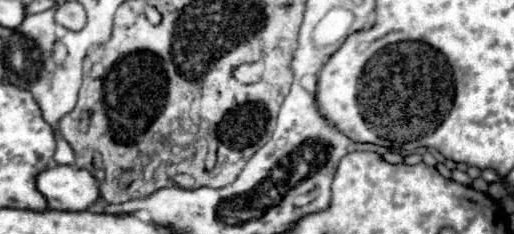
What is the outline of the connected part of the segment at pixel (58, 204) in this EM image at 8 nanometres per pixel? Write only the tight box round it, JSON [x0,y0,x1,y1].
[37,166,101,212]

